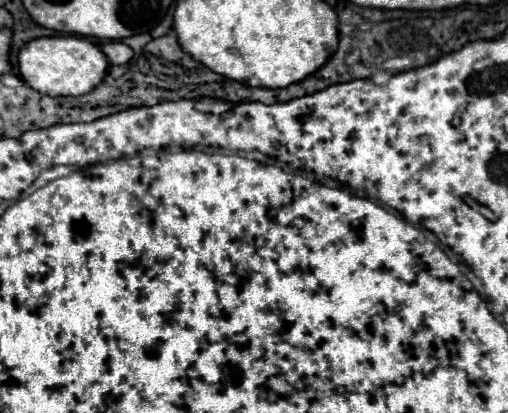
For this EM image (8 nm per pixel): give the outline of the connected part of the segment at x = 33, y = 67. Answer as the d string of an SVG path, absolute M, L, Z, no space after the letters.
M48 36L34 38L18 52L18 70L22 80L48 96L82 96L102 82L108 70L108 58L90 40L78 36Z

